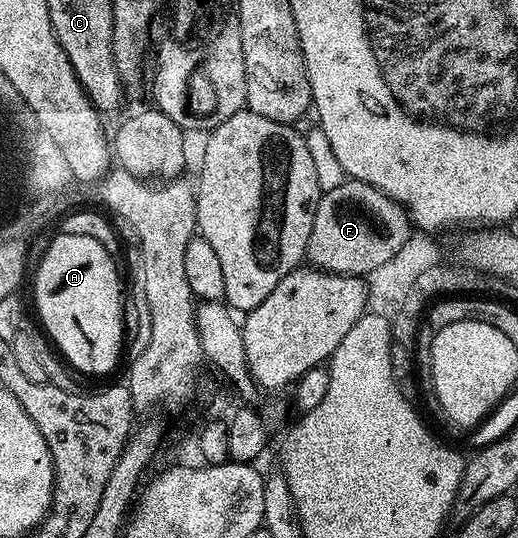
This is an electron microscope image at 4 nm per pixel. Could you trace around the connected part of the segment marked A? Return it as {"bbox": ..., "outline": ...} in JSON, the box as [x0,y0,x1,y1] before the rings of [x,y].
{"bbox":[32,233,124,374],"outline":[[[57,233],[35,267],[36,283],[32,290],[40,313],[39,325],[73,371],[108,374],[120,358],[124,346],[124,302],[120,299],[116,261],[90,236]]]}

